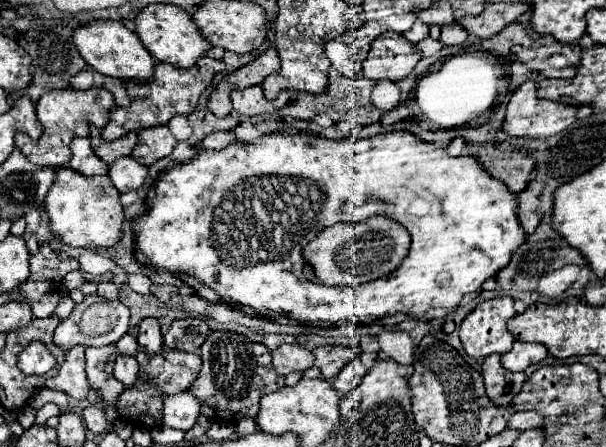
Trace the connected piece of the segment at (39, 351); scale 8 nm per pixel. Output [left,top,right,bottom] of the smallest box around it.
[18,341,56,375]

